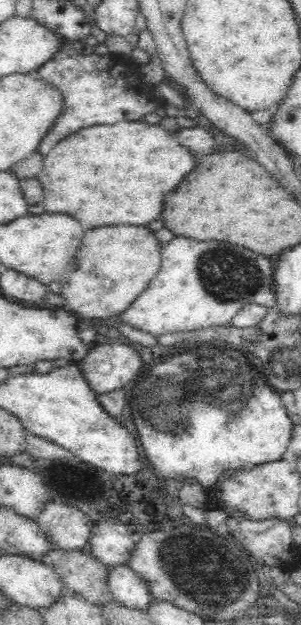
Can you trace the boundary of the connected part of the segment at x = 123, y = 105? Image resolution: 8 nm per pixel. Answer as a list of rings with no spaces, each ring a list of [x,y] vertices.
[[[66,39],[58,52],[49,61],[46,61],[41,68],[29,73],[38,79],[42,79],[42,81],[50,83],[50,86],[57,87],[65,100],[60,116],[50,126],[46,136],[42,138],[42,142],[38,146],[38,152],[48,154],[48,150],[52,150],[62,138],[74,134],[80,128],[86,128],[86,126],[92,126],[92,124],[114,124],[118,120],[143,120],[142,116],[148,114],[148,112],[154,112],[160,106],[161,101],[163,105],[165,104],[163,100],[154,96],[153,86],[148,86],[148,84],[144,84],[144,80],[140,80],[140,76],[138,76],[139,68],[136,68],[136,64],[128,66],[126,60],[122,60],[122,57],[123,55],[116,56],[116,53],[111,54],[110,52],[106,55],[82,54],[74,49],[72,41]]]

